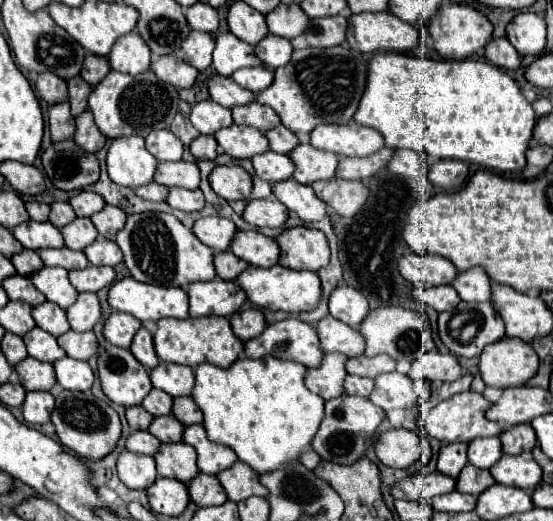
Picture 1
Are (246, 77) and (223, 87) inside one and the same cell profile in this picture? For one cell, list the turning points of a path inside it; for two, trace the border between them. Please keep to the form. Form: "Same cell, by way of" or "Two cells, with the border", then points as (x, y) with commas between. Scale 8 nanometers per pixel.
Two cells, with the border (232, 77), (232, 80), (236, 82), (238, 86), (242, 86), (242, 88), (251, 90), (252, 92), (254, 92), (255, 95)

